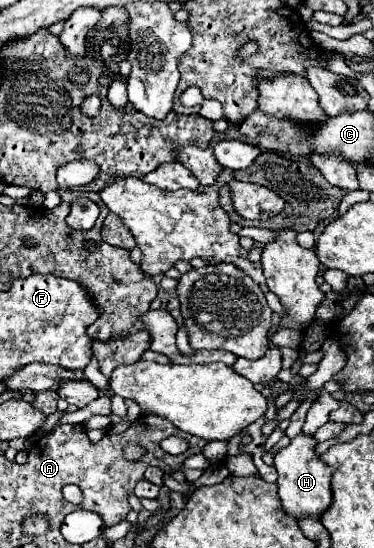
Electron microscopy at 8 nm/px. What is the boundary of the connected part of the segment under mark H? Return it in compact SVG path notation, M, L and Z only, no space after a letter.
M299 433L295 439L291 439L291 443L285 449L277 451L275 455L275 467L279 473L277 495L283 511L295 519L307 519L307 517L321 519L323 513L333 503L331 485L329 485L333 471L329 471L329 467L315 455L315 445L317 445L315 439Z

